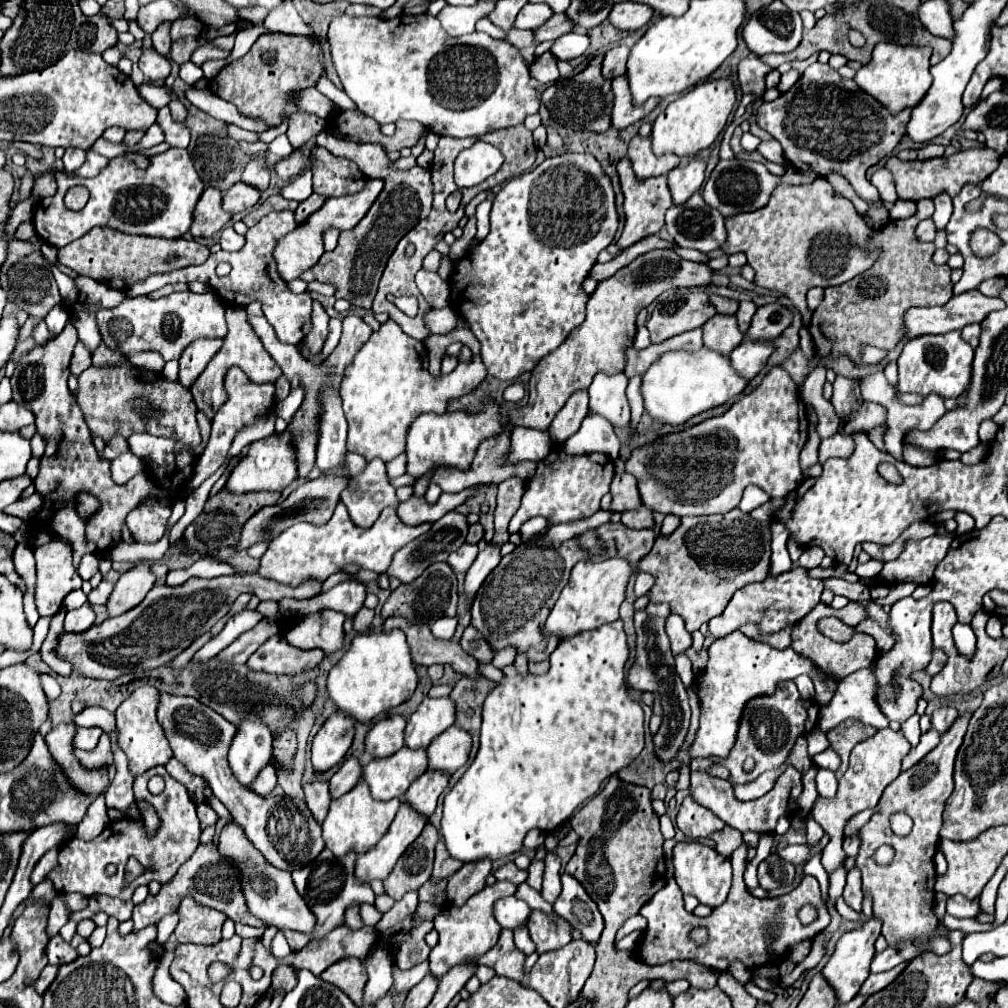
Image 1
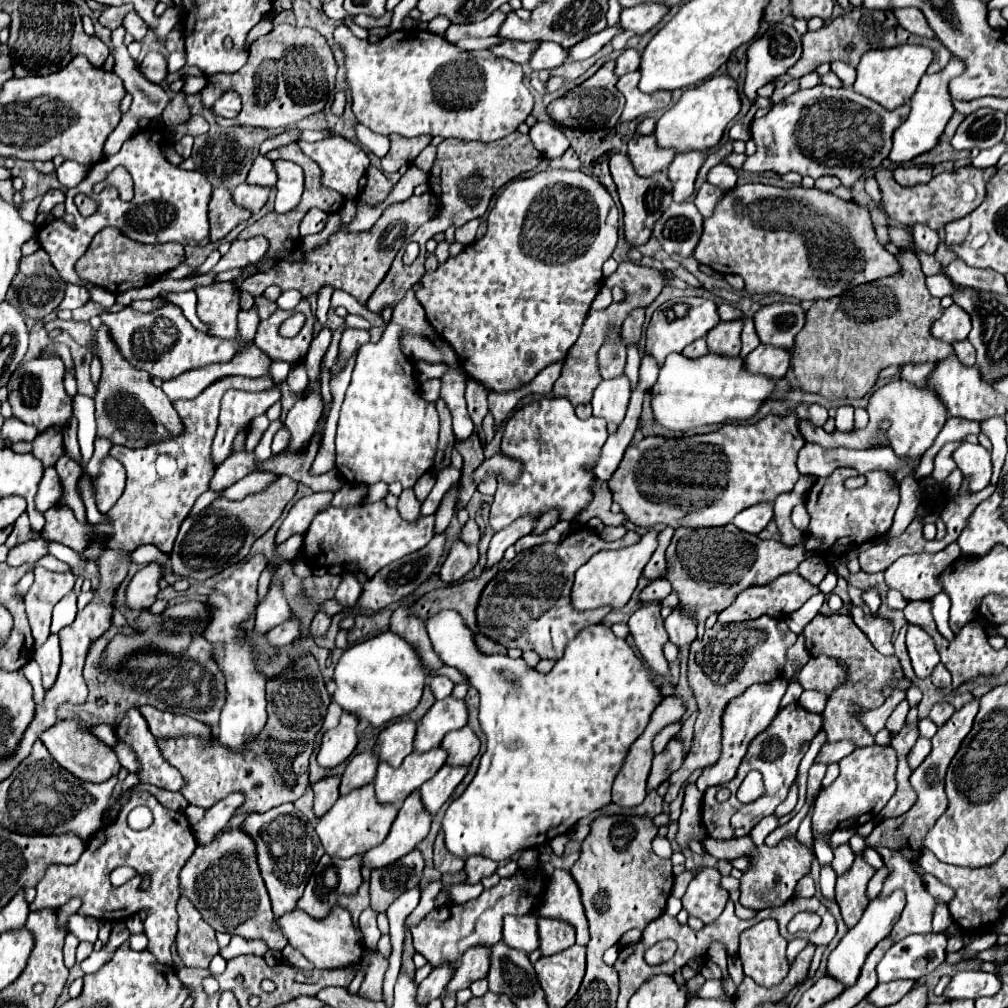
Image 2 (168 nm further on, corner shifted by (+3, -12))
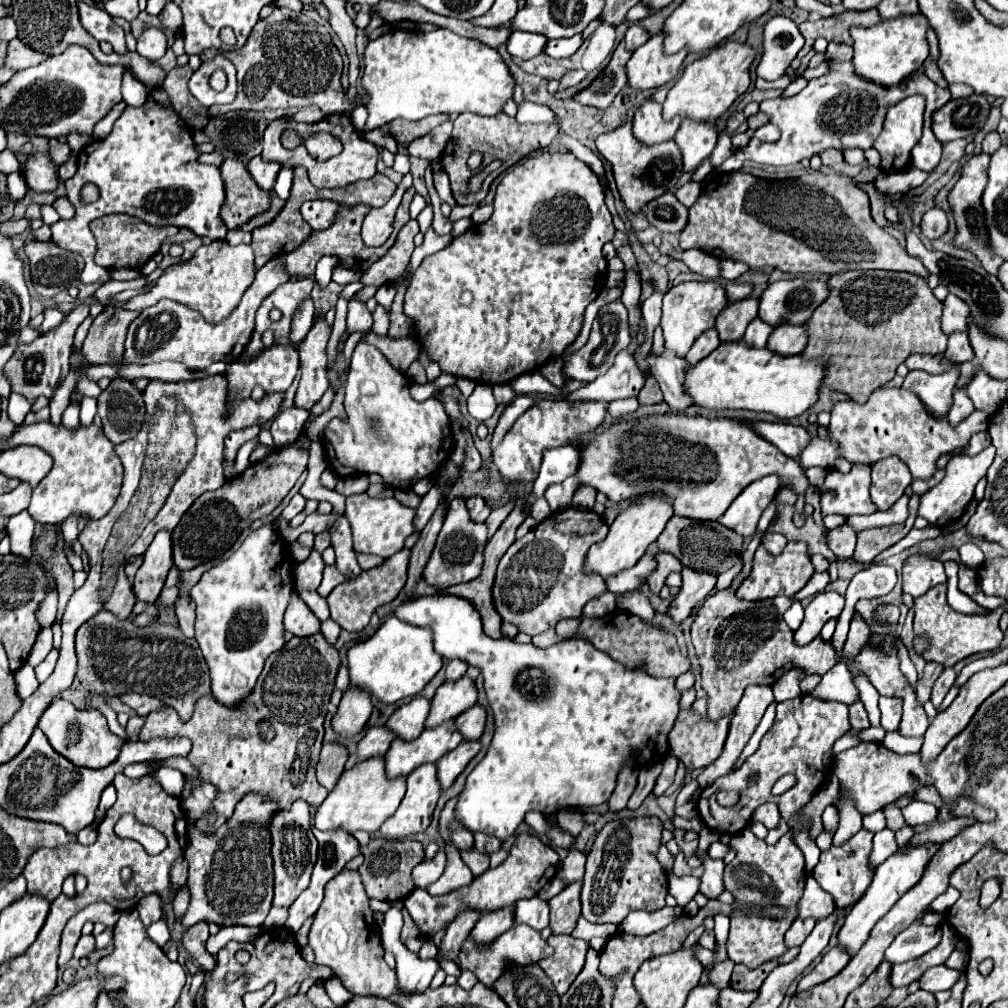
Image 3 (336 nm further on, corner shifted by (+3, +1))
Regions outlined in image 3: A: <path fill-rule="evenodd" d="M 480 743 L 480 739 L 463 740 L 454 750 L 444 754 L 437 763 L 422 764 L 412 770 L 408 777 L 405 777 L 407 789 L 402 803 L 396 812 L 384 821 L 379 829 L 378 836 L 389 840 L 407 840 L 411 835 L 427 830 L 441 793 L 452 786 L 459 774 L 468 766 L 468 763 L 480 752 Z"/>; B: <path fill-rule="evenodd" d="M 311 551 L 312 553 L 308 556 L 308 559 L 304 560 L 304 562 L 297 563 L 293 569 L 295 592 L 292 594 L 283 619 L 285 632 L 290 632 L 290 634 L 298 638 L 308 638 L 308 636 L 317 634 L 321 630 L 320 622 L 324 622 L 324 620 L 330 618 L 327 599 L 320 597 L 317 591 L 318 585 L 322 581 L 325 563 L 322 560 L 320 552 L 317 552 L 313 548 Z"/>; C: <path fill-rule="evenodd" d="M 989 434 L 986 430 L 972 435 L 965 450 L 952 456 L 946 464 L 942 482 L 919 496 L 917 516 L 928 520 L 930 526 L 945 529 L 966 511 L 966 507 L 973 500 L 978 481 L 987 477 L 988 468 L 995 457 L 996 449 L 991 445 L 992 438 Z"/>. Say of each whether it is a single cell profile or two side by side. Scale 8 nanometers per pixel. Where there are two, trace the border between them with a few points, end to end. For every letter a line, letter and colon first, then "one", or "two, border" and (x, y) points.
A: two, border (437, 763), (436, 776), (443, 790)
B: two, border (295, 592), (307, 606), (321, 621)
C: two, border (990, 445), (973, 455), (959, 453)

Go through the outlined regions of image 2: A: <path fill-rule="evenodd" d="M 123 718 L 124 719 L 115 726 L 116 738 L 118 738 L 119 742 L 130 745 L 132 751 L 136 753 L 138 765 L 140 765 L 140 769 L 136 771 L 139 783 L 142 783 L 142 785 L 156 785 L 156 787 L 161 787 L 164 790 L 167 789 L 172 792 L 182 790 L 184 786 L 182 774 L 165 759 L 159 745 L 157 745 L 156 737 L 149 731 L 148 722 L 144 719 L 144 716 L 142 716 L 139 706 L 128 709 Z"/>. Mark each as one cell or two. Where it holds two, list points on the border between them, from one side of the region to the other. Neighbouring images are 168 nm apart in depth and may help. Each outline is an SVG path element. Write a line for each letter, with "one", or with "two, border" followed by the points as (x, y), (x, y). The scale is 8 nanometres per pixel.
A: one

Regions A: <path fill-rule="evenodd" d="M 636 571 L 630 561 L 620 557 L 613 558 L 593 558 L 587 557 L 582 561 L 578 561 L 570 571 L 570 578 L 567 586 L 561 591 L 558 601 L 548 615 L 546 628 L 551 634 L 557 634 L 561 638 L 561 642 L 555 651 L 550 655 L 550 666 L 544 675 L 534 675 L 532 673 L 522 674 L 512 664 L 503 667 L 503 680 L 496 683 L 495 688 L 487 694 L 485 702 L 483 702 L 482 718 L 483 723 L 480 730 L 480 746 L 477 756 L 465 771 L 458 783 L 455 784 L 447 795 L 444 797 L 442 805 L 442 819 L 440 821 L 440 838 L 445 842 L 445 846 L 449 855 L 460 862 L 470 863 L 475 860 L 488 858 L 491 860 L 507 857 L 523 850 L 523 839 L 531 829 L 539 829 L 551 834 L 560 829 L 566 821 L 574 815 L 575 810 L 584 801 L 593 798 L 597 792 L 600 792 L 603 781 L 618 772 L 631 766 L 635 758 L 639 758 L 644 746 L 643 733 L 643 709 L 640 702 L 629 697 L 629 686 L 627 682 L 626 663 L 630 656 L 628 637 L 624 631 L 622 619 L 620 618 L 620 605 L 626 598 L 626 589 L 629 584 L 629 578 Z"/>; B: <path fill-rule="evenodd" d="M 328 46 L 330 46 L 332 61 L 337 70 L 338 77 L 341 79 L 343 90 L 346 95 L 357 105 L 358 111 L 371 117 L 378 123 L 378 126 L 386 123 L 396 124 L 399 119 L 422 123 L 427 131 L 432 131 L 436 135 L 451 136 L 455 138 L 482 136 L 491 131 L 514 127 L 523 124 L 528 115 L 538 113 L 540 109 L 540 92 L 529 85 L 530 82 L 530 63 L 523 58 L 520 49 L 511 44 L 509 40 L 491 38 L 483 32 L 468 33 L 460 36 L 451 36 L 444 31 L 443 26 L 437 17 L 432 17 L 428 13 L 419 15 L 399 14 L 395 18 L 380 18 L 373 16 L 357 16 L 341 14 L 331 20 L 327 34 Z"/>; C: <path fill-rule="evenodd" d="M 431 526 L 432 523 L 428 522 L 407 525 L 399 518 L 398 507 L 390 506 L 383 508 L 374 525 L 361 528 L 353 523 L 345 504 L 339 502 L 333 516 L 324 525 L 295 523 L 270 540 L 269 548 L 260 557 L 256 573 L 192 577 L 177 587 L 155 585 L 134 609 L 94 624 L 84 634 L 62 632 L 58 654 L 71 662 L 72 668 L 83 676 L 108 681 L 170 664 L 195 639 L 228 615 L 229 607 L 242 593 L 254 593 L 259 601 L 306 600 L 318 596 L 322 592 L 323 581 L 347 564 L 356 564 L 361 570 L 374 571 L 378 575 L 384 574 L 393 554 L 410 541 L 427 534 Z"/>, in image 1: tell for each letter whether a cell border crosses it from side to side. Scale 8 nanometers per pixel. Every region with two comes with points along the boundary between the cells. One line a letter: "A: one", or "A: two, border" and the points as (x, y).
A: two, border (619, 617), (617, 620), (605, 622), (590, 629), (580, 630), (562, 640)
B: one
C: two, border (256, 573), (294, 587), (306, 578), (317, 578), (322, 582)

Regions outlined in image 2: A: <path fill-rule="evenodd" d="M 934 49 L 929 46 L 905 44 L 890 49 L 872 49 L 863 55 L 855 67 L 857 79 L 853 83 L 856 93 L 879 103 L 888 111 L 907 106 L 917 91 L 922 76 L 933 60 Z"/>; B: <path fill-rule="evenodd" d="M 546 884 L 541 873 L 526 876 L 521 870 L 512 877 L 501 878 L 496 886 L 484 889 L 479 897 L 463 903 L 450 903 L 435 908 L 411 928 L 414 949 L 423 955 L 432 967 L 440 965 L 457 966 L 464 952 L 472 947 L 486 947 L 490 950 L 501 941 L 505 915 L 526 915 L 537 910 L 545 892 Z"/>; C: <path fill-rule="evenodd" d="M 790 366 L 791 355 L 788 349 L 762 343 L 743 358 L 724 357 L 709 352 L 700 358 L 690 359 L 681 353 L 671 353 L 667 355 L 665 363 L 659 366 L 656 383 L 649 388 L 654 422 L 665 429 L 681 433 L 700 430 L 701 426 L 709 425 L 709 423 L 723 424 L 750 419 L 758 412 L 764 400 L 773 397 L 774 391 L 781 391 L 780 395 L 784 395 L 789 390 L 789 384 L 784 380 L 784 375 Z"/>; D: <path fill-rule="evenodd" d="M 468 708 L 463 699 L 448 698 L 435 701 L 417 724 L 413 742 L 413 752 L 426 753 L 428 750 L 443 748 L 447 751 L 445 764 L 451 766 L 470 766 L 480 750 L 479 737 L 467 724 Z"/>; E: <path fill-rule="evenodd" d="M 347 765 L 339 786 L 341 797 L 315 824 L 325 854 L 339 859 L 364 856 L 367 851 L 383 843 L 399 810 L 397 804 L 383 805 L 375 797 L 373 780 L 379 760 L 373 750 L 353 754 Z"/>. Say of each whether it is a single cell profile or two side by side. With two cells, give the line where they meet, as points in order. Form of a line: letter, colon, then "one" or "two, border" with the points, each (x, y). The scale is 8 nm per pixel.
A: one
B: one
C: two, border (743, 358), (743, 366), (749, 372), (762, 374), (767, 378), (783, 378)
D: two, border (467, 724), (451, 730), (441, 740), (440, 746)
E: two, border (372, 782), (354, 788), (341, 796)

